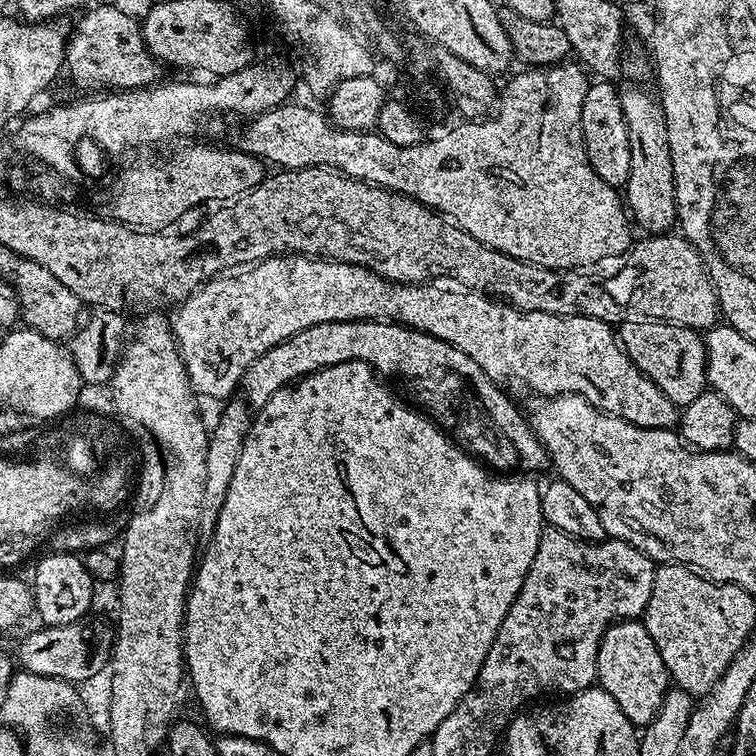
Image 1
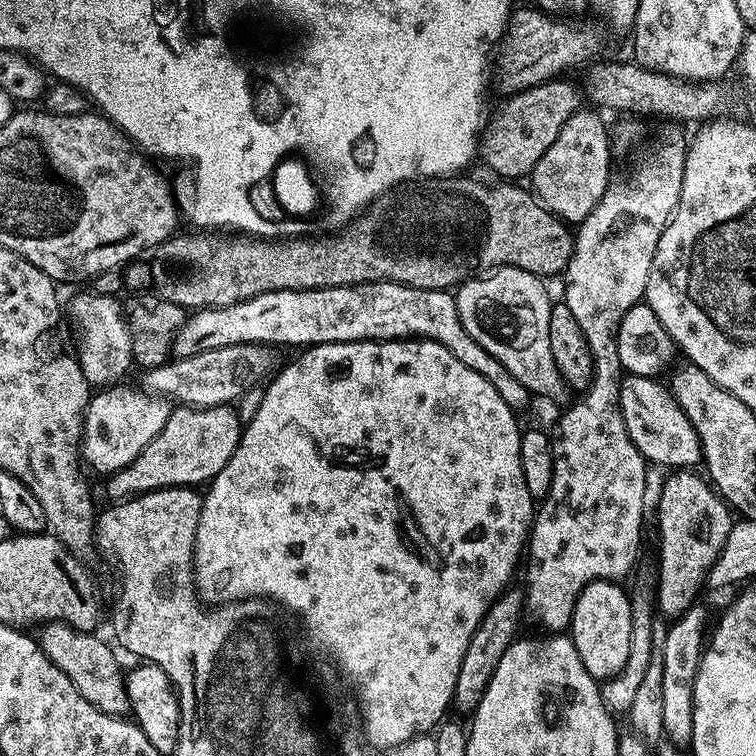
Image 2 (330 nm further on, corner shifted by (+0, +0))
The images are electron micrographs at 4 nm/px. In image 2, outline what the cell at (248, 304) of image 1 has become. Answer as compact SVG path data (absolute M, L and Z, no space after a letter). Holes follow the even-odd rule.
M108 386L97 391L100 393L89 399L88 410L84 413L83 455L89 465L92 463L105 474L118 472L132 464L141 450L162 430L162 426L166 426L170 411L169 401L163 395L116 387Z

